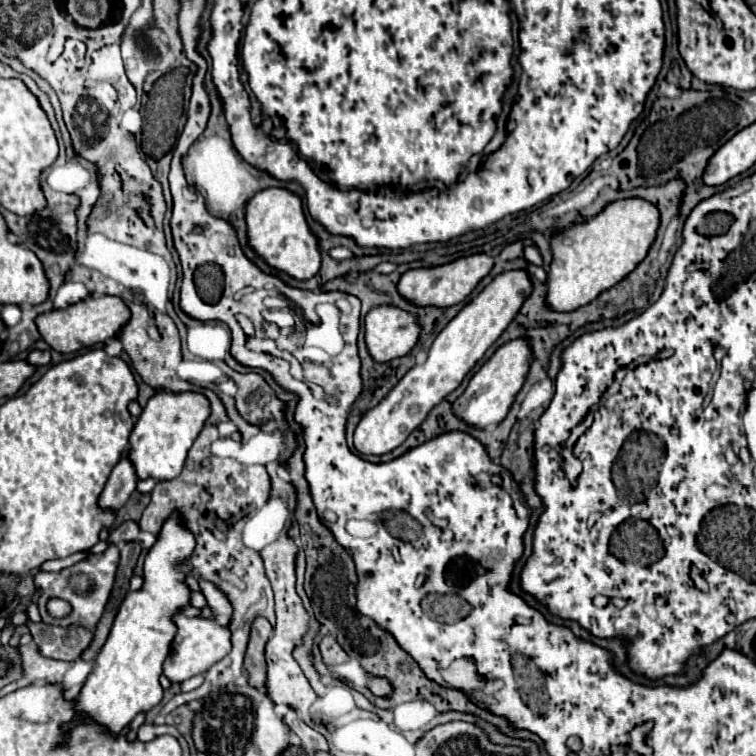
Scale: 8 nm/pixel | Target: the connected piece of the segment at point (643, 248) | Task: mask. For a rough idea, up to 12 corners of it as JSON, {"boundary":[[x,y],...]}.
{"boundary":[[631,197],[551,233],[549,307],[575,311],[647,257],[661,215]]}

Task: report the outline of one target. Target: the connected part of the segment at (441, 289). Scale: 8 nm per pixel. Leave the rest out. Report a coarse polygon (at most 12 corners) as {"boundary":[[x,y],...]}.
{"boundary":[[487,253],[409,269],[399,293],[415,305],[463,301],[491,271]]}

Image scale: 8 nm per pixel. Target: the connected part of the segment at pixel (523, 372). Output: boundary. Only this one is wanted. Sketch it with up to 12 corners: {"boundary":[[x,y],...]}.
{"boundary":[[525,337],[501,345],[453,403],[475,427],[501,423],[527,379]]}

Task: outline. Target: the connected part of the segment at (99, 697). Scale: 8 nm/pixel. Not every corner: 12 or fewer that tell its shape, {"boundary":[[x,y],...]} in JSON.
{"boundary":[[173,511],[77,709],[119,733],[161,697],[195,537]]}

